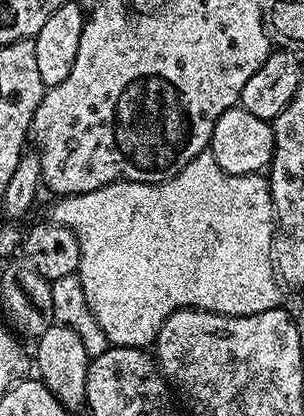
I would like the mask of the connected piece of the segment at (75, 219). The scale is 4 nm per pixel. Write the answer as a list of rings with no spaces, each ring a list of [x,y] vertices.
[[[209,149],[200,151],[190,163],[175,177],[162,183],[126,183],[118,181],[108,183],[105,187],[91,189],[82,195],[63,195],[56,200],[53,207],[52,222],[65,226],[74,232],[79,243],[79,265],[76,276],[83,285],[83,293],[87,297],[87,305],[110,344],[115,347],[140,347],[149,349],[157,342],[157,334],[171,313],[180,311],[182,307],[195,307],[199,311],[214,311],[220,315],[250,315],[266,311],[282,302],[282,284],[273,269],[273,237],[275,234],[275,216],[273,202],[269,192],[269,180],[264,174],[232,175],[216,164],[215,157]]]

